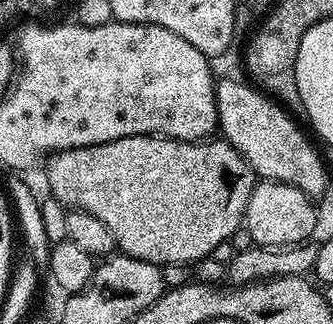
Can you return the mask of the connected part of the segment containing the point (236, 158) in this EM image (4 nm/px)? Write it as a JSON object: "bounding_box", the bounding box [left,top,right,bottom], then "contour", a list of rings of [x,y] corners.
{"bounding_box":[48,136,255,266],"contour":[[[128,136],[127,138],[115,138],[115,142],[96,144],[95,146],[83,146],[63,150],[48,157],[49,164],[49,188],[51,196],[64,205],[66,209],[95,214],[107,230],[111,230],[113,243],[124,255],[131,258],[139,258],[143,262],[151,262],[158,266],[165,264],[193,264],[204,256],[209,256],[221,243],[229,242],[237,228],[242,227],[245,219],[245,207],[253,193],[255,173],[253,167],[229,144],[224,138],[210,138],[208,140],[169,140],[166,136]]]}

